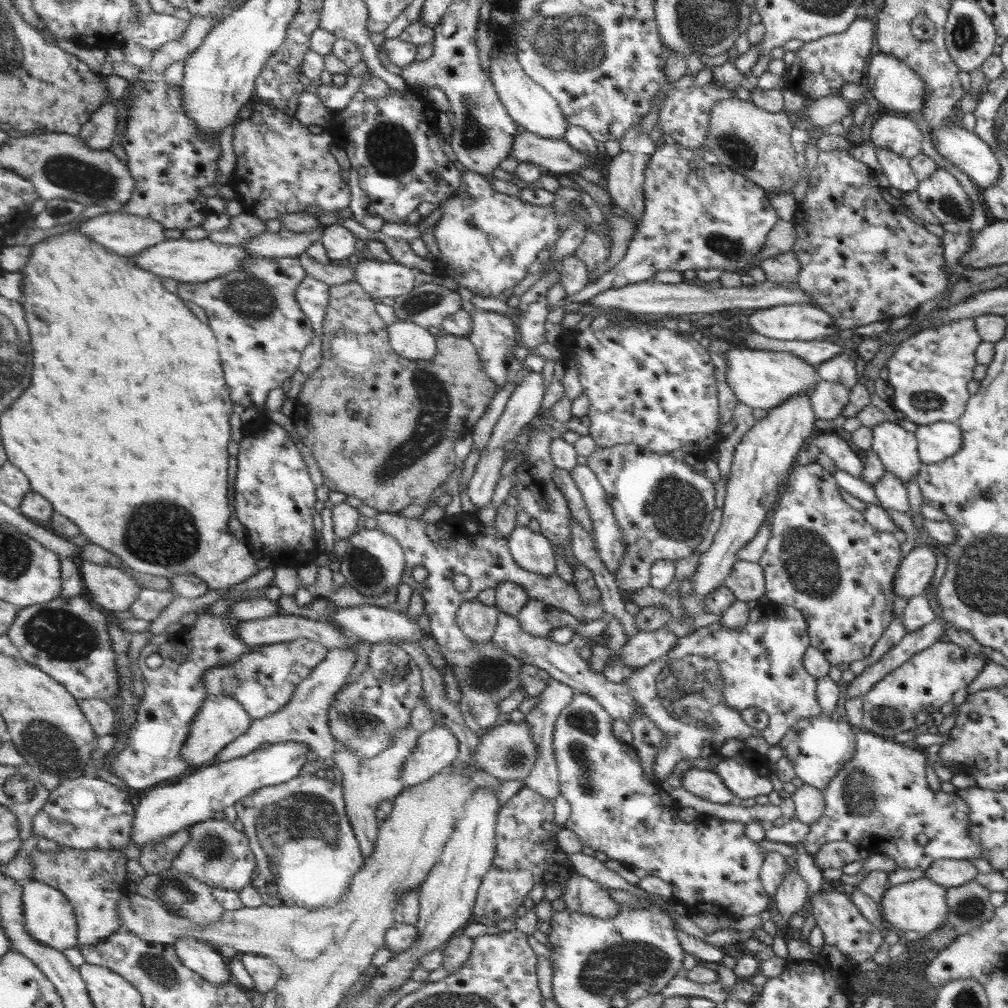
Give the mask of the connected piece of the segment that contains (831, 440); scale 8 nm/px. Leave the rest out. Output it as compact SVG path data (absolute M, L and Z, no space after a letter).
M819 434L813 438L813 442L825 456L829 456L833 460L833 464L837 466L837 470L845 470L847 474L859 478L863 464L859 462L859 458L851 452L851 448L837 438L835 434Z

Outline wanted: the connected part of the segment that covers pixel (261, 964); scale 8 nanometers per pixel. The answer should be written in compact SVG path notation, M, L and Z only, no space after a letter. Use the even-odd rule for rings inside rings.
M243 954L241 960L245 962L247 970L253 974L259 992L269 994L271 990L277 988L277 984L283 980L283 970L273 958L263 958L259 954Z

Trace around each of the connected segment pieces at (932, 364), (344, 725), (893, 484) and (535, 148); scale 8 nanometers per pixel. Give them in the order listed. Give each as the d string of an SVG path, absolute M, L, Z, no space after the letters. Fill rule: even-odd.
M961 318L947 322L937 328L925 328L909 338L905 338L893 356L887 360L889 376L887 384L893 388L889 404L895 412L901 412L905 420L915 426L927 426L931 422L951 422L955 424L971 398L967 394L967 382L971 380L973 366L977 364L973 352L981 338L975 332L975 320Z
M385 642L371 648L371 670L357 684L337 694L329 712L335 738L355 746L357 754L365 758L373 758L391 746L391 734L411 724L413 710L421 702L421 694L425 694L423 672L401 644Z
M885 472L875 484L873 484L875 498L881 508L895 510L895 512L909 512L909 498L907 498L907 486L901 484L893 474Z
M519 124L515 126L517 136L511 156L519 162L537 164L545 172L555 176L577 174L577 170L581 170L583 166L595 166L601 170L601 158L597 158L597 162L591 162L587 156L583 156L563 140L551 140L535 132L525 132Z

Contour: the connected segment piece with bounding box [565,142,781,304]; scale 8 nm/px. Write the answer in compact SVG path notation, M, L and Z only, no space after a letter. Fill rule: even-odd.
M677 142L671 144L655 144L655 152L649 156L649 162L641 176L641 196L643 196L643 218L633 234L623 260L617 262L611 270L599 274L593 282L589 282L577 294L565 298L569 302L589 302L593 296L605 290L615 290L627 284L653 280L659 270L721 270L721 272L737 272L743 274L757 264L755 256L761 252L769 230L781 220L775 214L775 208L769 200L771 192L765 192L753 182L747 182L737 170L727 164L707 164L697 148L685 148Z

